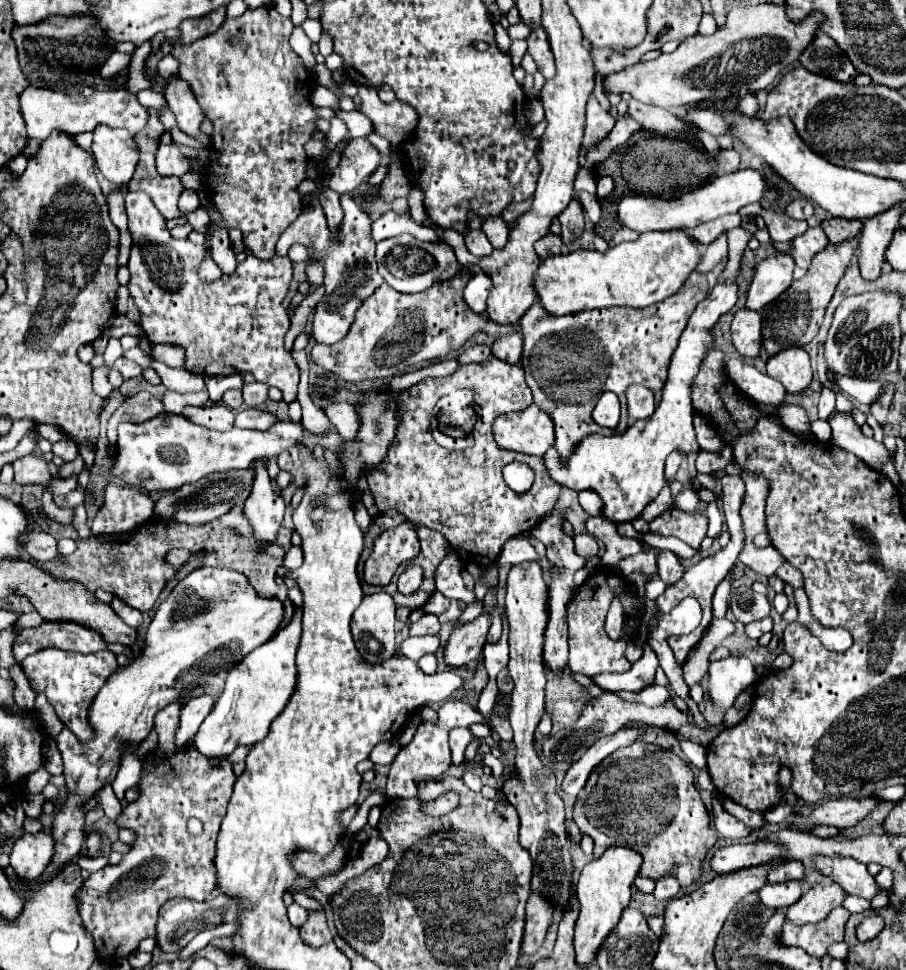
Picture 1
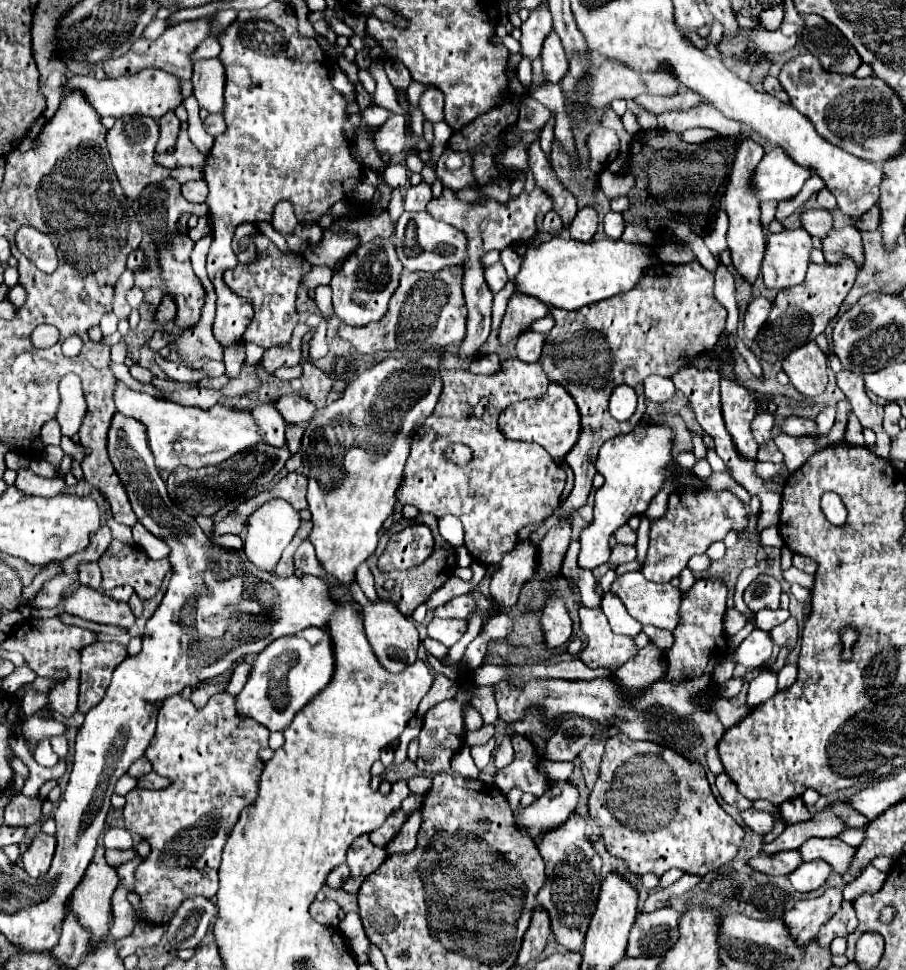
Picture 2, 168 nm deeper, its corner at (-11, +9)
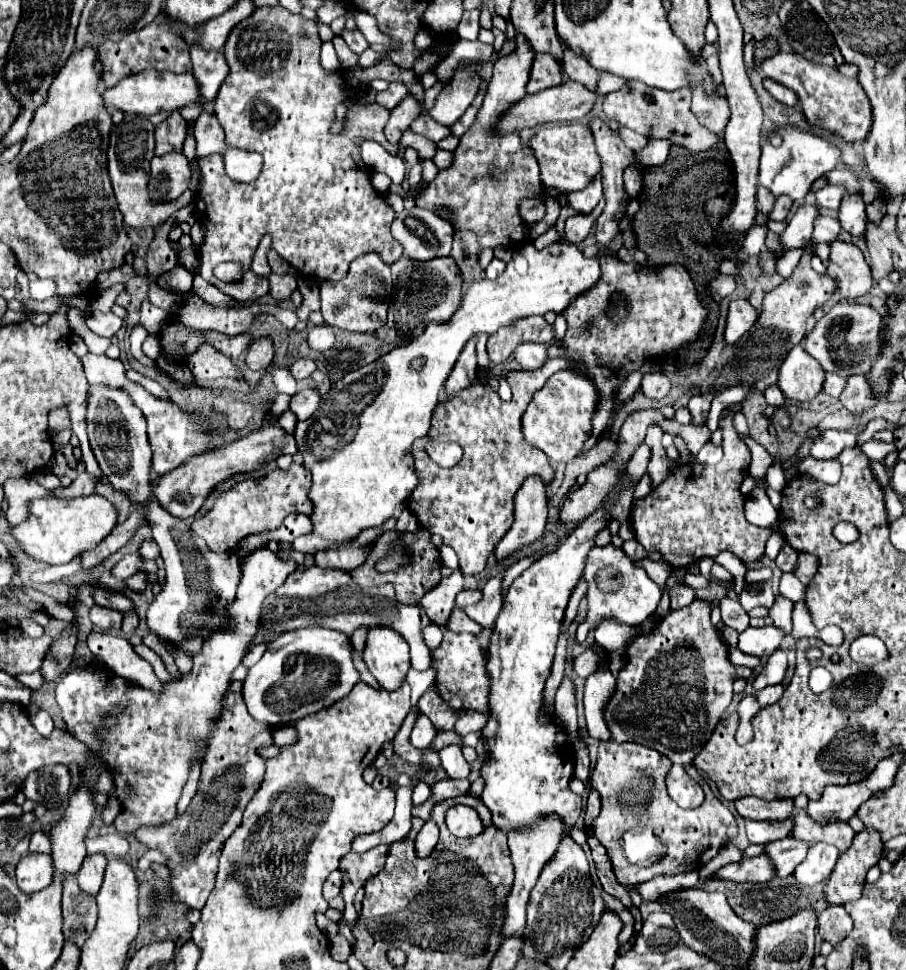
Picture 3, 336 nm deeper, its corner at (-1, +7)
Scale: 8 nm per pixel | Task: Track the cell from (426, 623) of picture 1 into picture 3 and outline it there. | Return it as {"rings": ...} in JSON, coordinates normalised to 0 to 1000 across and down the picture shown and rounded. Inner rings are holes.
{"rings":[[[511,608],[504,614],[504,627],[513,627],[518,623],[526,623],[531,619],[531,608]]]}

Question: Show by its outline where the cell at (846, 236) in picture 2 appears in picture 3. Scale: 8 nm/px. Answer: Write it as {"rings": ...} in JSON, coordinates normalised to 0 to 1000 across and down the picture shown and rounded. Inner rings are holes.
{"rings":[[[917,249],[917,274],[915,282],[924,289],[924,299],[933,309],[944,309],[964,297],[964,287],[959,272],[953,266],[953,260],[944,252]]]}

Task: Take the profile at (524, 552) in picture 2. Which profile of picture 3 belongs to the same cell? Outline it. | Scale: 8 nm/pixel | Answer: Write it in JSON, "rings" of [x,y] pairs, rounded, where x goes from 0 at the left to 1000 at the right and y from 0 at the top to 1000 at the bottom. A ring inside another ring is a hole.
{"rings":[[[593,491],[579,493],[568,509],[568,538],[564,546],[549,561],[549,575],[560,575],[562,571],[575,567],[577,563],[597,557],[604,538],[604,511],[602,497]]]}

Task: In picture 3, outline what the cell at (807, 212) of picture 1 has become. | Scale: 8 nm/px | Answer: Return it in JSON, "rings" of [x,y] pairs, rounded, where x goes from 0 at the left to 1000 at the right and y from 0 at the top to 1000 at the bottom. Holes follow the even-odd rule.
{"rings":[[[911,192],[911,194],[906,194],[906,196],[900,198],[902,212],[904,212],[913,223],[924,221],[930,202],[933,202],[933,194],[930,194],[930,192]]]}

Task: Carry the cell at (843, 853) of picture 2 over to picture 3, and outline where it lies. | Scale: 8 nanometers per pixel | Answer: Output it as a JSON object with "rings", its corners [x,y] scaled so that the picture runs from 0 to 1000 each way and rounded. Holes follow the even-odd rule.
{"rings":[[[864,864],[858,868],[844,870],[844,882],[851,885],[851,891],[855,895],[855,903],[866,905],[866,903],[875,901],[875,897],[889,885],[893,874],[895,874],[895,870],[882,868],[877,864]]]}

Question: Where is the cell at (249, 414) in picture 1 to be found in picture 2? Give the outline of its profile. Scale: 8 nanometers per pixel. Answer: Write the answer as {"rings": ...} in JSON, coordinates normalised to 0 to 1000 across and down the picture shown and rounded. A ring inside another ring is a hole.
{"rings":[[[328,406],[310,408],[301,414],[301,419],[319,439],[337,439],[348,425],[348,419]]]}

